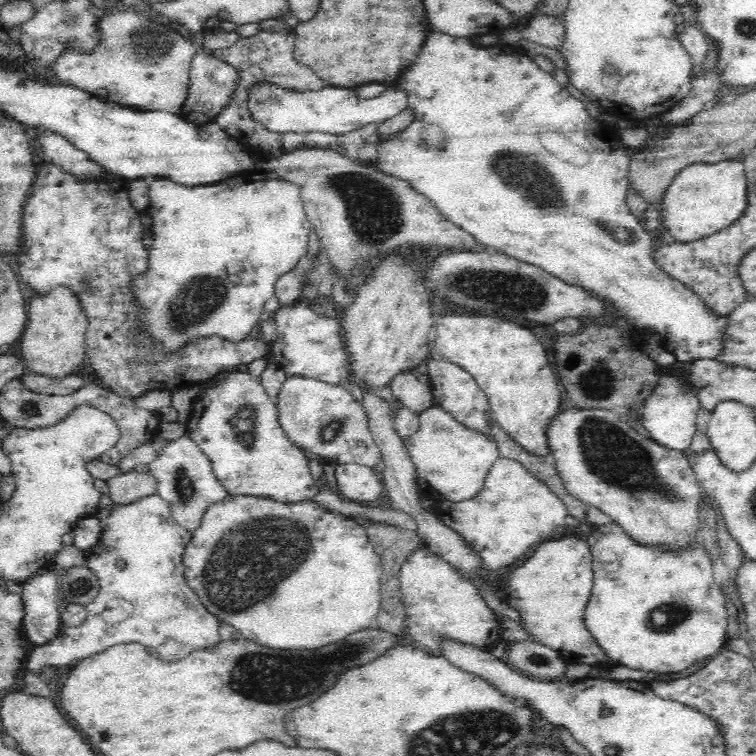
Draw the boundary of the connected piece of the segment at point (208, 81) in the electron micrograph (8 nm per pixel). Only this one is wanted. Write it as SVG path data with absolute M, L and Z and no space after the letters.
M199 52L194 55L189 68L188 96L181 109L181 116L192 123L204 124L212 122L222 110L222 106L228 104L232 94L236 90L237 71L228 62L218 60L212 54Z

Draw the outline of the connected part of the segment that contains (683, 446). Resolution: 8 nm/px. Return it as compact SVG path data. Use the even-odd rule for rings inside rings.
M660 366L658 371L659 381L644 403L641 412L641 422L648 430L651 438L660 444L672 449L686 450L689 448L698 424L703 419L700 408L700 399L696 387L690 383L688 375L674 367Z

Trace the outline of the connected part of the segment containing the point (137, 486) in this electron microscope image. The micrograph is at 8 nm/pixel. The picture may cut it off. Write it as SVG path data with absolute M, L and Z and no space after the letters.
M136 468L106 480L109 496L114 504L126 505L136 499L152 496L156 492L156 480L148 470Z

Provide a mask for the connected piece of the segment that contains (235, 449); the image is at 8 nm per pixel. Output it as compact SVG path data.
M235 372L231 373L226 378L219 380L216 385L212 387L202 387L197 394L188 420L186 420L187 432L196 441L200 450L205 454L205 457L211 462L213 473L222 486L228 491L229 495L236 496L252 496L269 498L272 501L281 502L281 504L298 504L298 502L315 502L314 498L318 496L318 486L314 485L315 478L312 476L312 471L309 469L309 455L305 454L295 444L292 444L281 430L280 425L277 424L277 408L275 401L271 400L264 387L256 380L249 372Z

